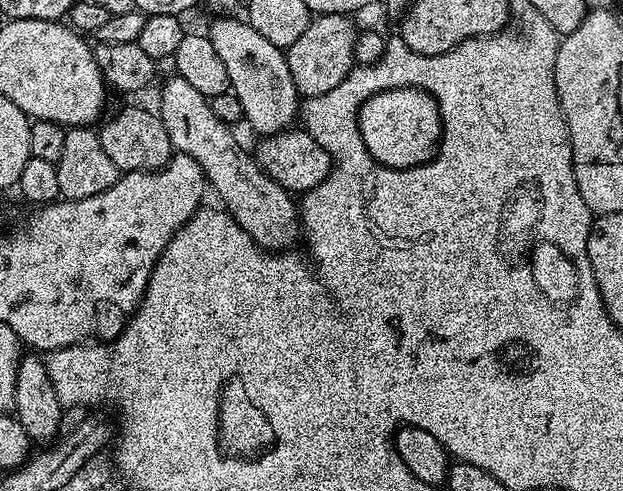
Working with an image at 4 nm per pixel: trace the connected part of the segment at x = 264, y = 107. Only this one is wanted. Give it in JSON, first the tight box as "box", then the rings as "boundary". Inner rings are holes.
{"box":[208,16,301,137],"boundary":[[[224,16],[221,20],[216,20],[209,26],[208,40],[212,43],[211,51],[214,55],[222,58],[222,66],[226,66],[226,74],[228,75],[228,87],[238,98],[243,119],[246,124],[248,120],[249,126],[257,132],[257,137],[273,136],[293,127],[300,111],[301,101],[298,99],[297,90],[292,83],[268,84],[268,52],[270,53],[270,46],[266,42],[266,38],[262,38],[262,34],[258,34],[258,30],[254,30],[254,26],[250,26],[247,19],[235,20],[232,16]]]}

